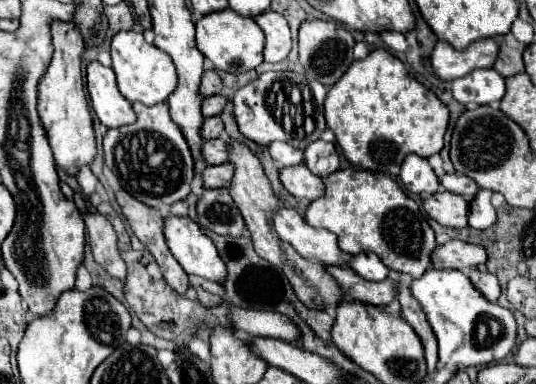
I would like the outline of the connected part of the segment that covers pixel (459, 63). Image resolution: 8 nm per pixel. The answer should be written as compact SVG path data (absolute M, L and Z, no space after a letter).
M496 39L474 41L464 51L456 51L448 43L438 41L434 45L430 65L442 81L452 81L452 79L468 75L474 69L492 67L496 61L496 55L498 55L498 41Z

